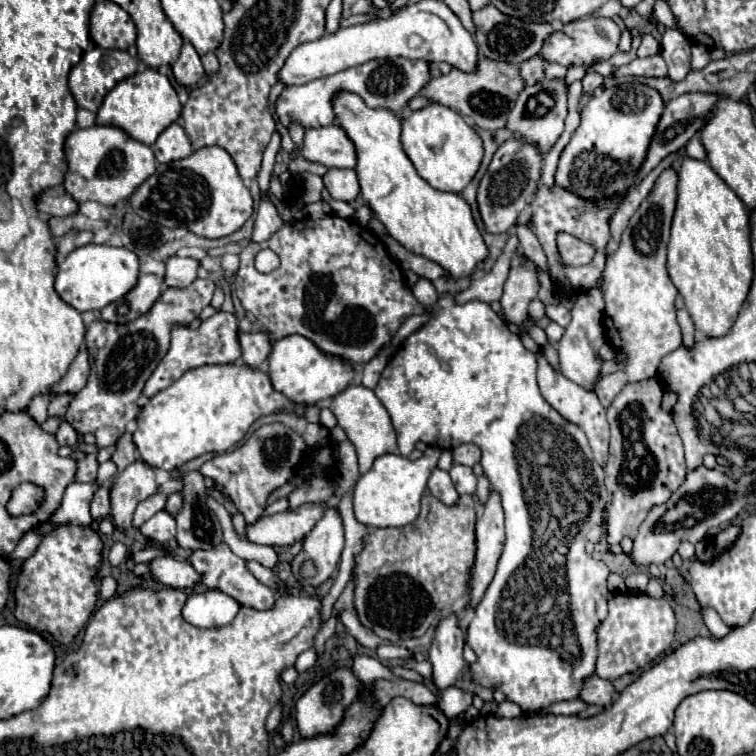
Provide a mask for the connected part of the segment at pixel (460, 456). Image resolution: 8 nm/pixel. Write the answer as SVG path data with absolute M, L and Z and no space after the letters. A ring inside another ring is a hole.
M461 444L457 448L453 448L453 462L455 464L465 464L465 466L473 466L475 462L481 460L481 448L477 444Z

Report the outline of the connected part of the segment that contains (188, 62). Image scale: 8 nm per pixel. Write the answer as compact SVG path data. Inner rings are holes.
M185 42L183 48L181 48L181 56L179 60L173 64L173 74L175 74L175 80L183 86L195 86L203 76L205 76L205 70L201 66L201 60L199 60L199 54L197 50L193 48L191 42Z

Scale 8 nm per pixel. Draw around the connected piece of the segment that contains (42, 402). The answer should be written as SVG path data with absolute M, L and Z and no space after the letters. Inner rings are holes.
M37 396L37 398L31 402L27 414L31 414L37 424L43 424L43 422L47 422L47 418L49 418L49 416L45 416L47 404L49 404L49 398L47 398L47 396Z

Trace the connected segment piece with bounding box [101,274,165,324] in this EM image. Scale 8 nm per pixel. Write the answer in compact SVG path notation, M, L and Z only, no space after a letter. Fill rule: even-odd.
M139 274L135 288L123 298L111 302L101 310L101 318L115 324L129 324L157 302L165 288L165 280L155 274Z

